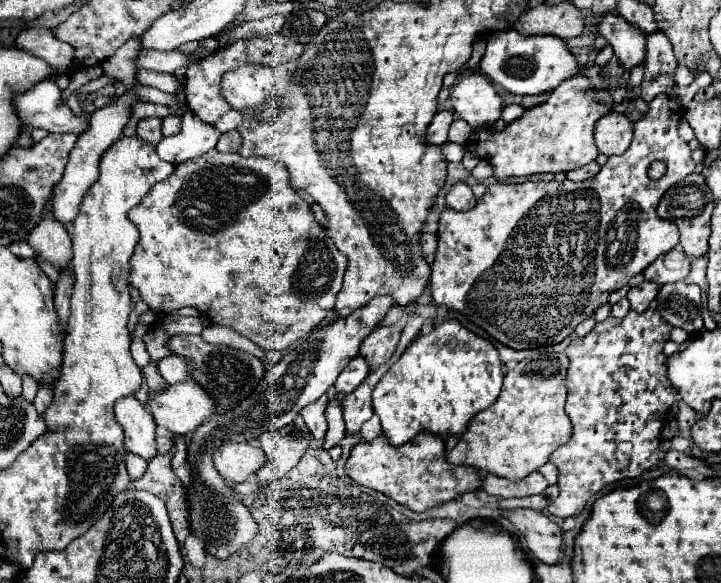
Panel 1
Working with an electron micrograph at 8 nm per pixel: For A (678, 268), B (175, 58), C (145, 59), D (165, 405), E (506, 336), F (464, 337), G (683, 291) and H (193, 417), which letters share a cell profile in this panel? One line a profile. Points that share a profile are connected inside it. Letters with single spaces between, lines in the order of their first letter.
A
B C
D H
E
F
G

